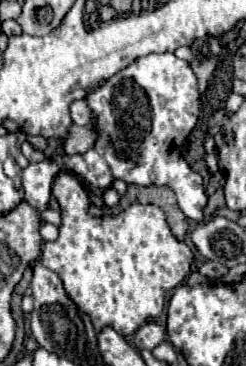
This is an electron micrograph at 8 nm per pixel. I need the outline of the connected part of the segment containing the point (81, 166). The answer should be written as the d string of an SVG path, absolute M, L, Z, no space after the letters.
M150 53L116 73L112 79L108 79L108 83L92 89L86 103L96 115L96 127L100 135L96 145L82 155L64 155L44 163L28 165L22 171L26 203L38 211L48 209L52 179L62 171L62 167L66 167L86 183L102 189L110 187L114 179L142 187L168 185L176 193L184 215L196 223L202 223L206 207L202 177L194 173L180 155L180 149L188 133L194 129L200 113L198 79L192 67L174 53Z

